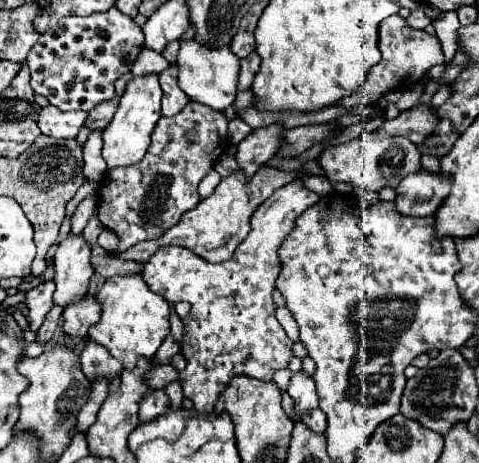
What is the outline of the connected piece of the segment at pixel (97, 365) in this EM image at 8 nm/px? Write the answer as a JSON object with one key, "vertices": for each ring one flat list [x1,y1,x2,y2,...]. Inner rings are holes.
{"vertices":[[88,341,88,347,80,355,80,367,88,375,88,379,96,379,100,375,114,379,122,371,120,361,108,357,108,351,100,349,98,345,92,345,92,341]]}

